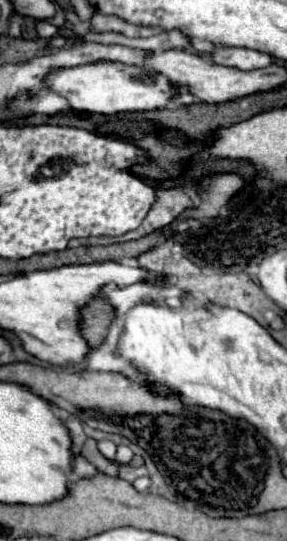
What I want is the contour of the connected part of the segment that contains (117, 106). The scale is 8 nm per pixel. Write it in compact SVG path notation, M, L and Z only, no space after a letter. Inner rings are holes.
M93 62L73 68L55 68L47 74L45 86L55 94L63 96L73 110L97 112L97 114L165 108L171 96L181 92L179 88L173 88L173 84L169 84L165 76L151 72L147 68L127 66L121 62Z

